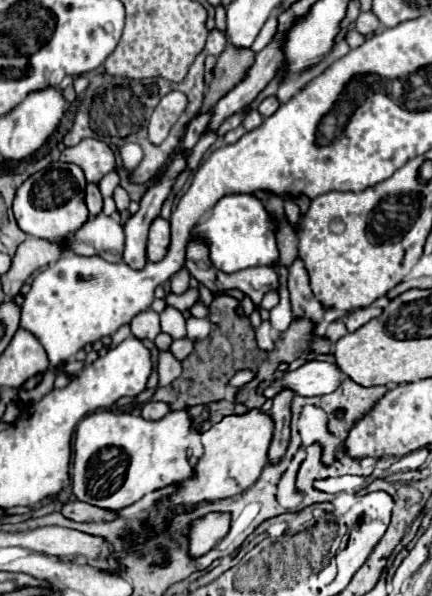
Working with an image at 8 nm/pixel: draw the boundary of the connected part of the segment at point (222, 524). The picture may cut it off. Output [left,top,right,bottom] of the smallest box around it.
[189,512,231,558]

